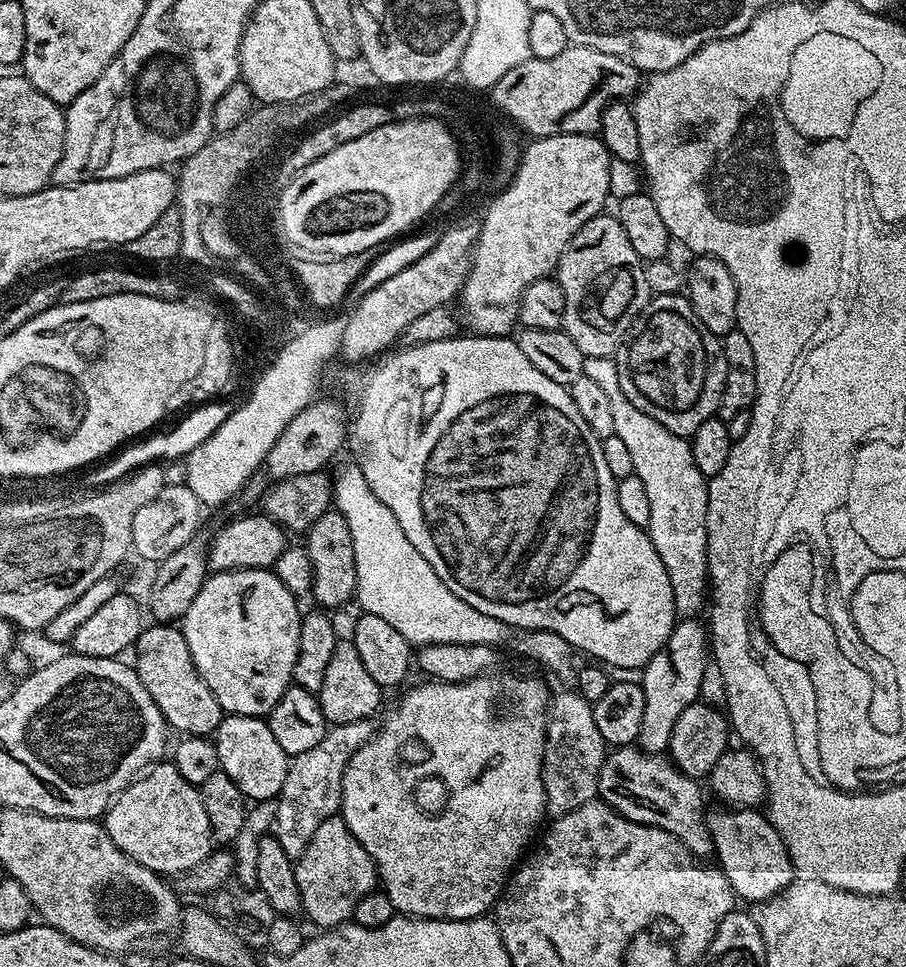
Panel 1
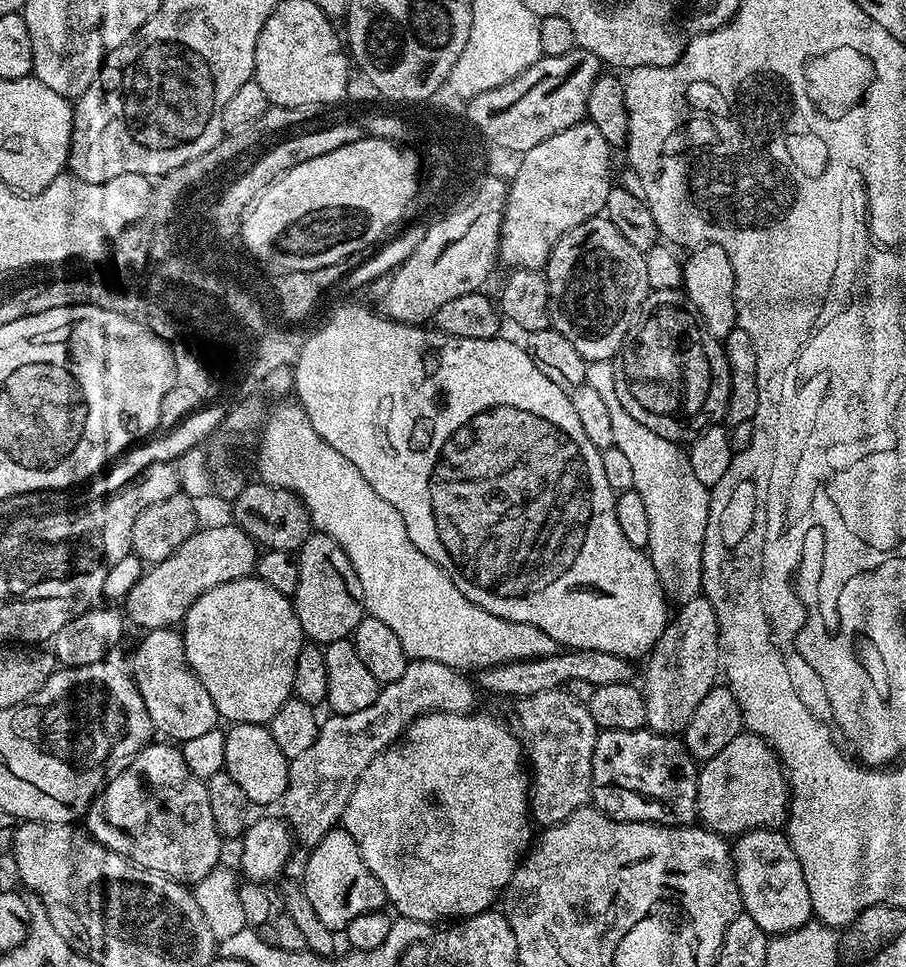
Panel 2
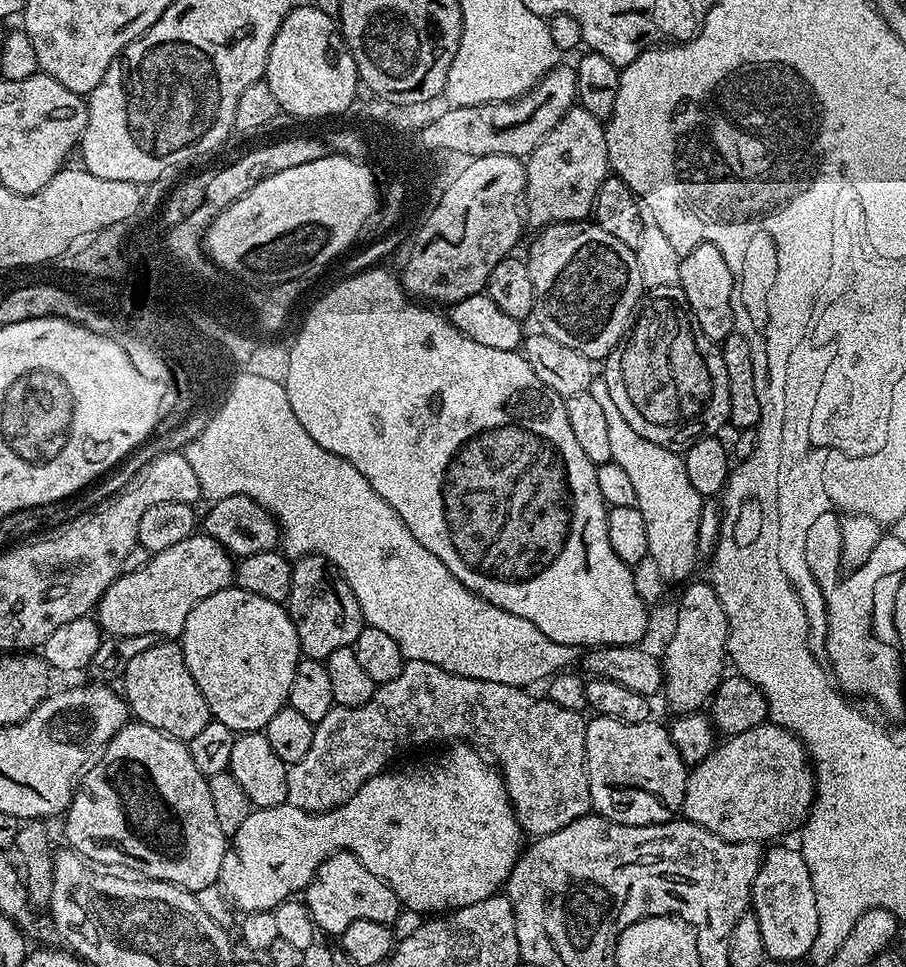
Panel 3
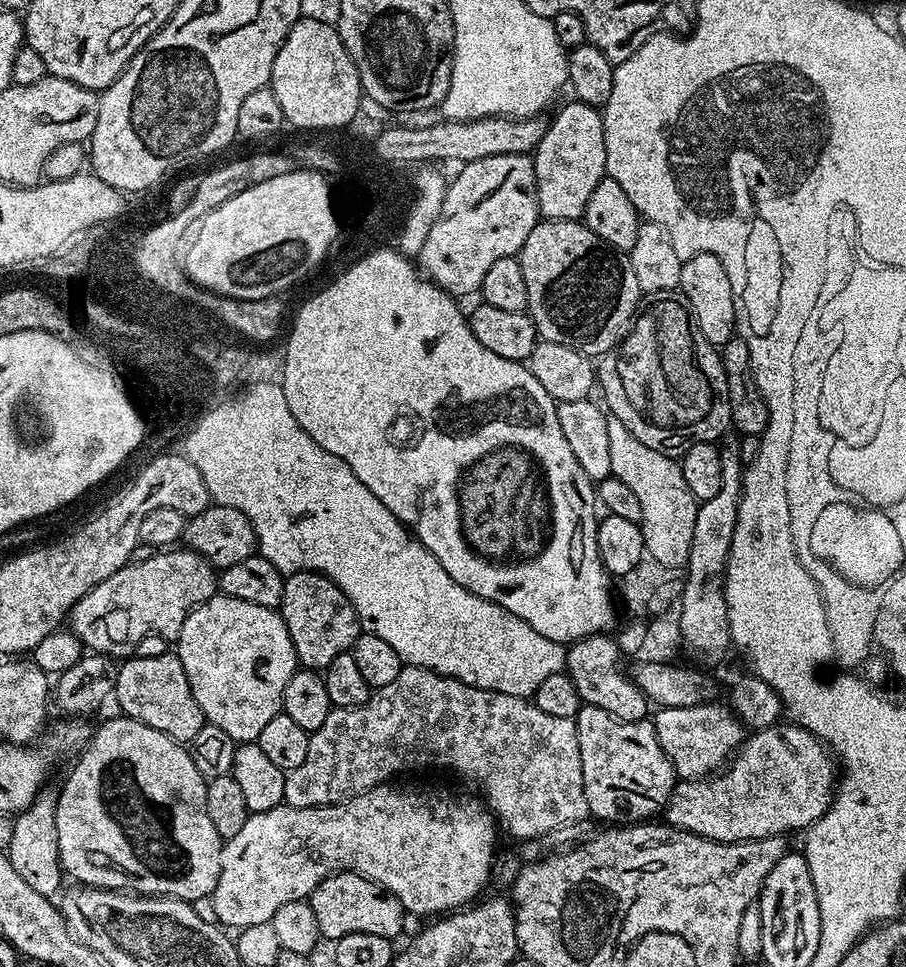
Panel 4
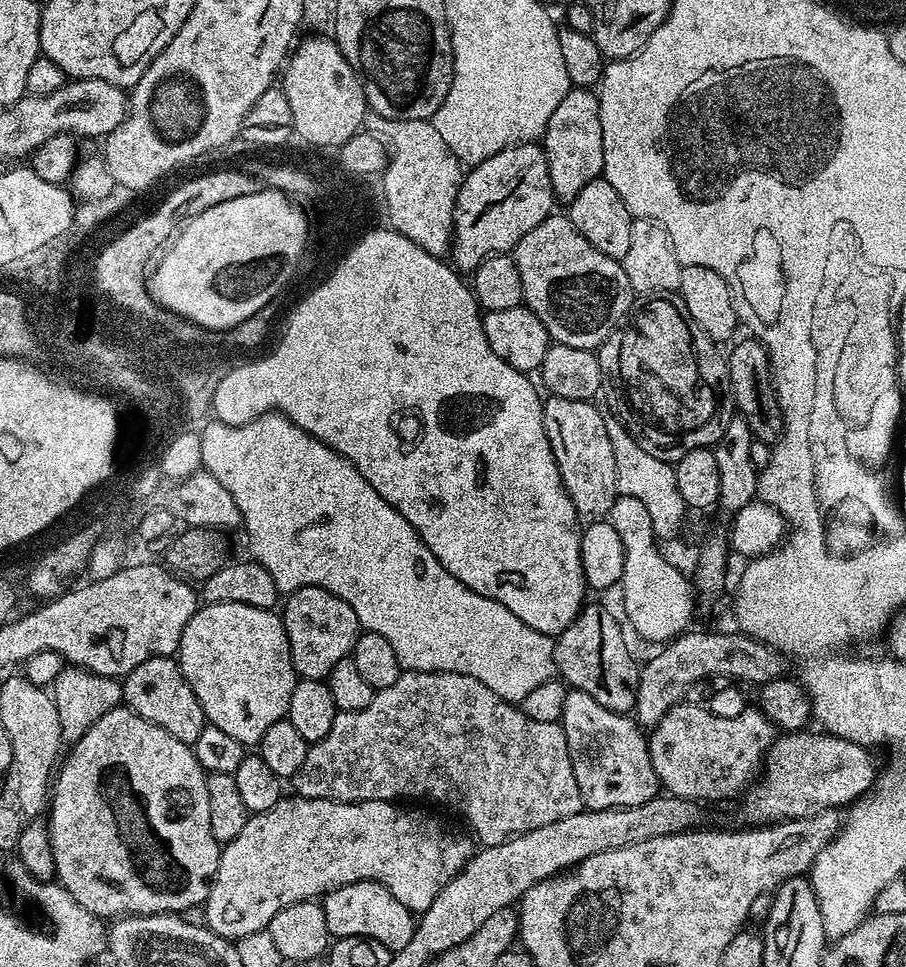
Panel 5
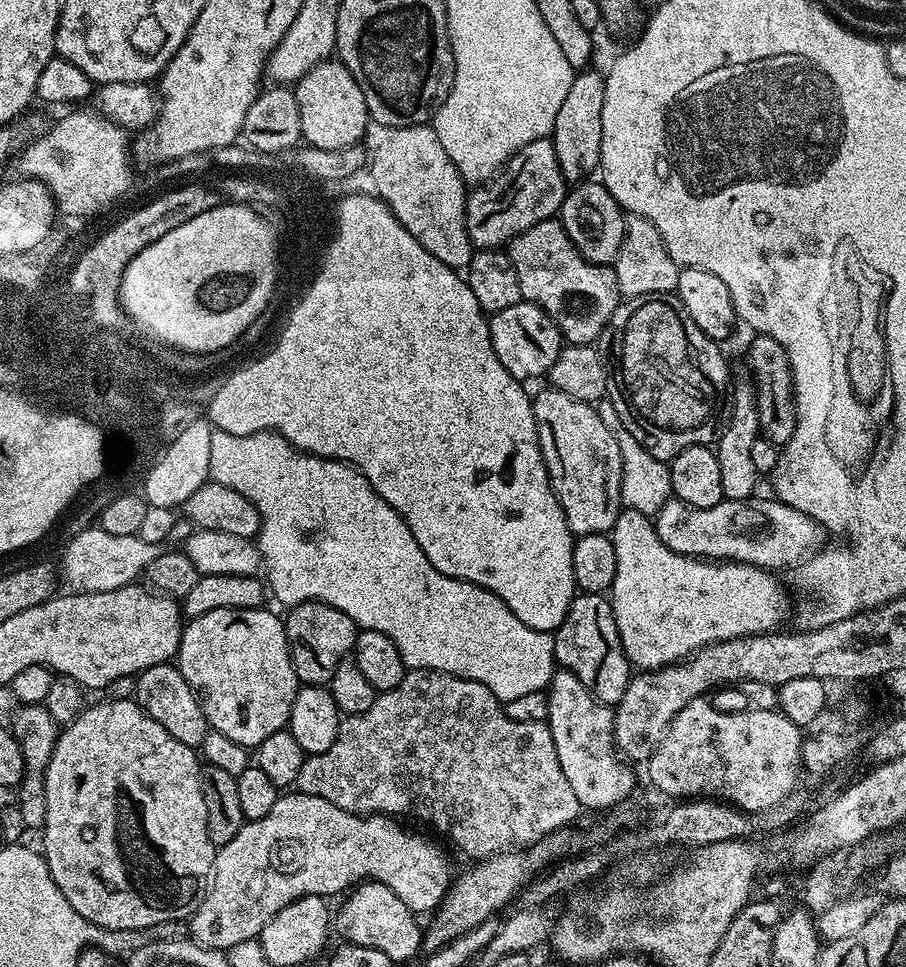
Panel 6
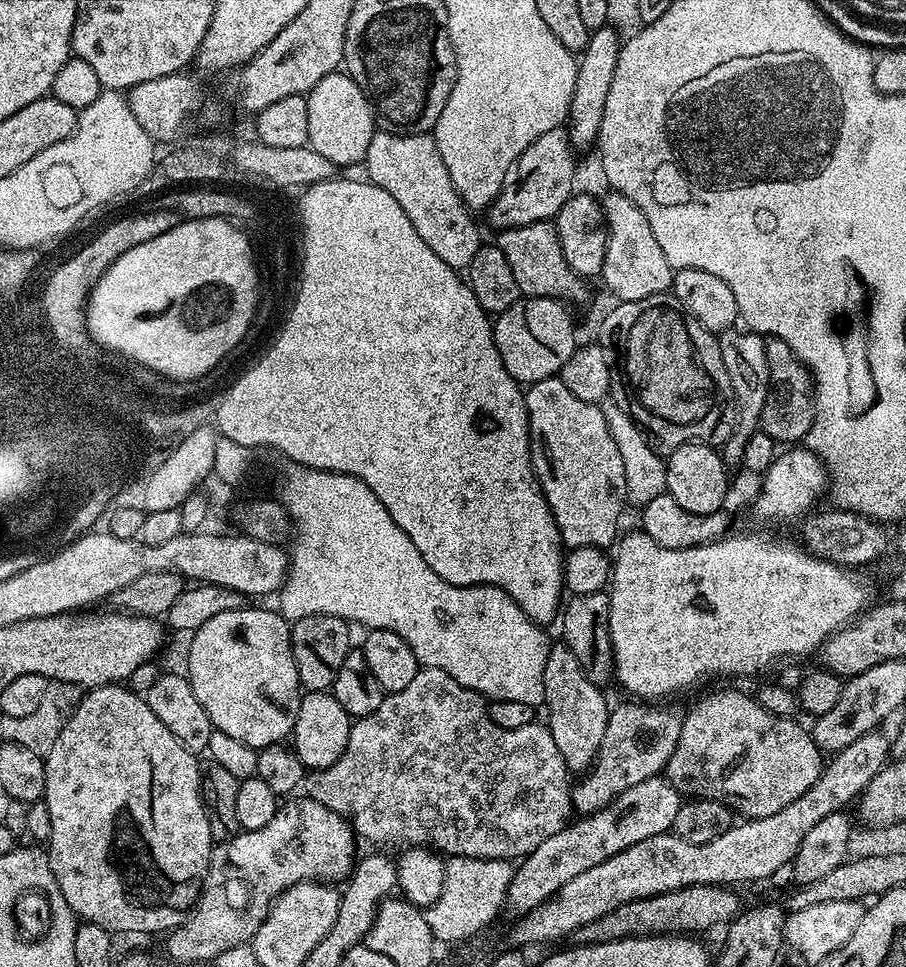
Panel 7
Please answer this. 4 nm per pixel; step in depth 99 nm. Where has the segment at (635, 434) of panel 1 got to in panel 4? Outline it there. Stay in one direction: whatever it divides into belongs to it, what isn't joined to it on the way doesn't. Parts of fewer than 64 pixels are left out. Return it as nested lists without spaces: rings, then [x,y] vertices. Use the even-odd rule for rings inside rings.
[[[605,411],[606,435],[610,437],[610,466],[612,475],[617,476],[638,498],[642,506],[639,526],[644,535],[644,551],[650,553],[655,561],[667,570],[683,569],[688,563],[690,542],[694,538],[694,518],[698,501],[690,494],[686,478],[682,478],[680,460],[675,455],[650,450],[622,426],[616,415]]]

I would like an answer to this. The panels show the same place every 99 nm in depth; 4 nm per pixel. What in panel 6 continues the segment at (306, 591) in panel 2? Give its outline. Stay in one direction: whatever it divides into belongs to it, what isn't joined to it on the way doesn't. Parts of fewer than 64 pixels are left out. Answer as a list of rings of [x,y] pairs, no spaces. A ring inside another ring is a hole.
[[[307,600],[295,605],[284,620],[288,635],[288,649],[292,652],[292,665],[296,679],[304,686],[324,686],[331,681],[338,662],[355,649],[358,629],[356,623],[342,610],[317,600]]]

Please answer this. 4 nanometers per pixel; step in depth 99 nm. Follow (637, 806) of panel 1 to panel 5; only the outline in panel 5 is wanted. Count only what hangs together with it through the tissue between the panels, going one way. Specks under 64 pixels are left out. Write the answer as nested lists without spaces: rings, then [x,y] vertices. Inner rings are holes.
[[[569,690],[559,726],[566,734],[574,778],[585,809],[642,806],[642,802],[650,802],[658,795],[661,785],[648,753],[649,737],[631,715],[606,710],[590,694]]]

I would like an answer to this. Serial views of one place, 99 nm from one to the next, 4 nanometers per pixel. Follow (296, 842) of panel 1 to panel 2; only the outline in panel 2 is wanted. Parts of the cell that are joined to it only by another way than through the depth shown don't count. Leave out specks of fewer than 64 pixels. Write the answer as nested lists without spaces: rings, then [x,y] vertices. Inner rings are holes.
[[[409,660],[408,665],[406,666],[406,671],[403,672],[402,678],[398,678],[398,682],[394,682],[393,684],[386,684],[386,685],[383,685],[383,687],[381,687],[380,693],[378,694],[378,698],[374,702],[374,706],[366,706],[366,710],[357,710],[354,714],[346,714],[345,716],[337,716],[335,714],[332,714],[332,715],[329,715],[330,718],[328,721],[325,719],[323,721],[323,723],[321,723],[320,729],[318,730],[318,738],[314,738],[314,746],[308,747],[308,749],[306,749],[306,751],[304,753],[298,754],[298,758],[294,758],[289,763],[289,765],[288,765],[288,785],[286,786],[286,790],[284,791],[284,799],[282,801],[282,807],[284,807],[284,816],[285,816],[285,817],[283,816],[283,819],[286,821],[286,824],[287,824],[286,819],[288,819],[288,824],[290,827],[292,827],[293,834],[296,835],[297,838],[300,839],[301,842],[305,844],[305,849],[311,850],[311,848],[313,846],[315,846],[316,843],[319,842],[319,840],[324,835],[326,835],[326,833],[328,833],[328,831],[331,830],[331,828],[337,827],[337,825],[339,825],[341,823],[341,821],[343,821],[344,811],[346,810],[346,806],[348,805],[348,799],[350,798],[350,794],[354,790],[354,786],[358,782],[358,778],[366,770],[366,766],[370,766],[370,762],[374,762],[374,758],[377,756],[377,754],[379,752],[386,751],[388,749],[388,747],[391,746],[391,744],[396,743],[396,741],[399,740],[401,736],[403,736],[404,731],[407,730],[408,725],[411,724],[412,721],[416,720],[420,716],[425,716],[427,712],[471,712],[471,711],[473,711],[473,709],[475,709],[477,707],[477,704],[476,704],[476,692],[478,693],[477,685],[475,683],[473,683],[473,681],[471,679],[470,679],[470,681],[468,681],[467,678],[464,676],[467,676],[467,675],[461,674],[459,671],[457,671],[457,669],[451,668],[450,666],[446,666],[442,662],[430,662],[429,660]]]

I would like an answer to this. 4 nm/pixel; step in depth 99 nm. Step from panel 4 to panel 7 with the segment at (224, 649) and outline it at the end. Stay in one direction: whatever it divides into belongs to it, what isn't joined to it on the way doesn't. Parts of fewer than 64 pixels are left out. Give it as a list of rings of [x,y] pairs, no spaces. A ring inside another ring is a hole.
[[[235,608],[210,618],[197,632],[191,633],[188,644],[186,675],[194,690],[194,698],[202,702],[202,710],[210,714],[215,731],[230,734],[238,742],[254,749],[287,741],[298,714],[302,689],[292,653],[292,629],[279,611],[268,608]]]

